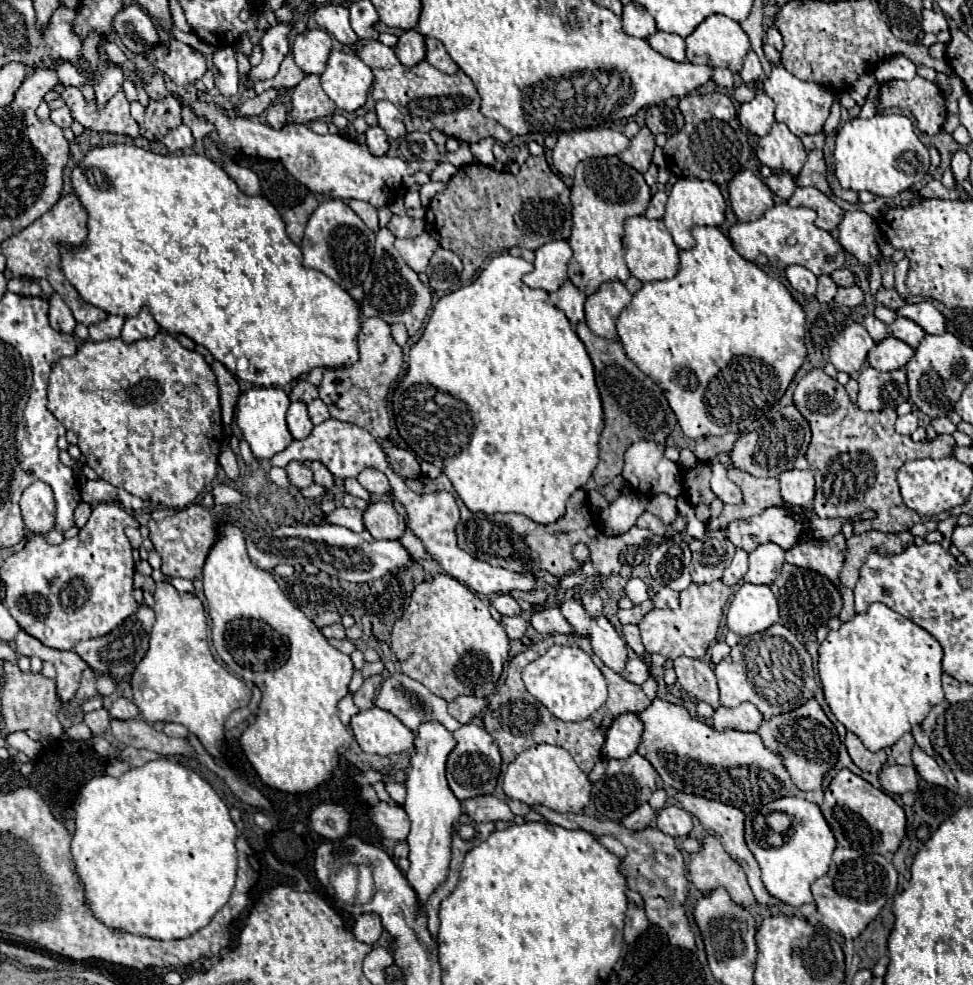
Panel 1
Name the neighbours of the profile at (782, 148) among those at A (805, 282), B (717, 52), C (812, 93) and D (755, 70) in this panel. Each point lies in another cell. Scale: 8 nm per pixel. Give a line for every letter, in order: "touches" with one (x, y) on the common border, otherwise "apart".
A: apart
B: apart
C: touches (788, 128)
D: apart

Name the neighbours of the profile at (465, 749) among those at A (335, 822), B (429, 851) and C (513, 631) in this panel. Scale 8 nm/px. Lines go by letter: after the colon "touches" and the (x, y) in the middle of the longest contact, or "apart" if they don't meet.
A: apart
B: touches (445, 770)
C: apart

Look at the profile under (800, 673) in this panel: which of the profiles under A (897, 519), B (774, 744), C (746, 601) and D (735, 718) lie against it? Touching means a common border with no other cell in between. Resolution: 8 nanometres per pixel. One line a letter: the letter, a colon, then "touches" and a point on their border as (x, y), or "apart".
A: apart
B: touches (788, 711)
C: touches (761, 631)
D: touches (743, 702)

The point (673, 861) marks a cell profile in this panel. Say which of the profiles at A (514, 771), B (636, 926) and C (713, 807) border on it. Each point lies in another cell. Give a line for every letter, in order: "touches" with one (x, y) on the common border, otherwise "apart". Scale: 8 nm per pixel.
A: touches (557, 811)
B: touches (645, 912)
C: apart

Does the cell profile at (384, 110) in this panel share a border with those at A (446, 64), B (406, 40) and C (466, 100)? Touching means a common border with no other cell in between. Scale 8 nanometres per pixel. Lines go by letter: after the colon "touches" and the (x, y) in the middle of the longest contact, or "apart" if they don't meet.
A: apart
B: apart
C: touches (397, 109)

